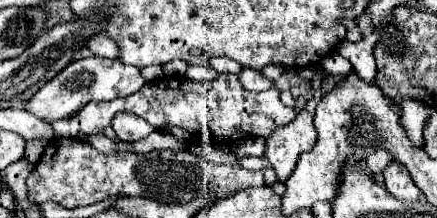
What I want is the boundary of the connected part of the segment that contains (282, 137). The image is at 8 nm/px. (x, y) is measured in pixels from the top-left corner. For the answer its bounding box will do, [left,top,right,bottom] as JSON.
[265,109,317,183]

